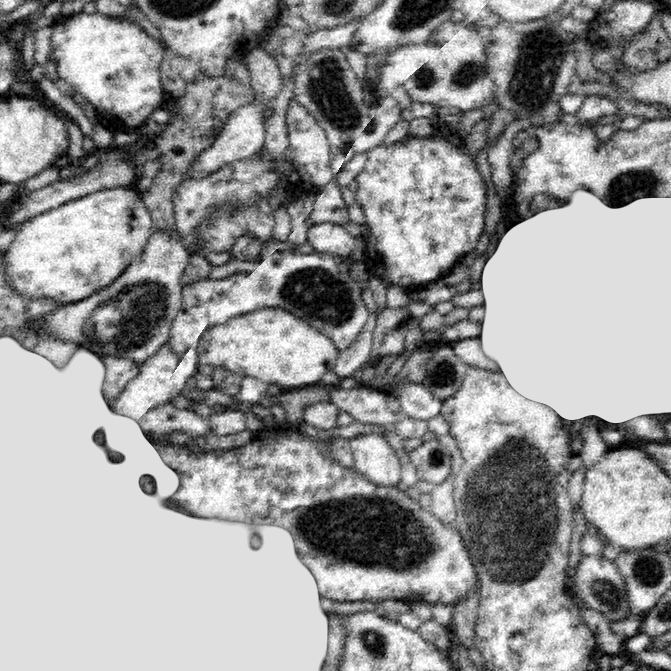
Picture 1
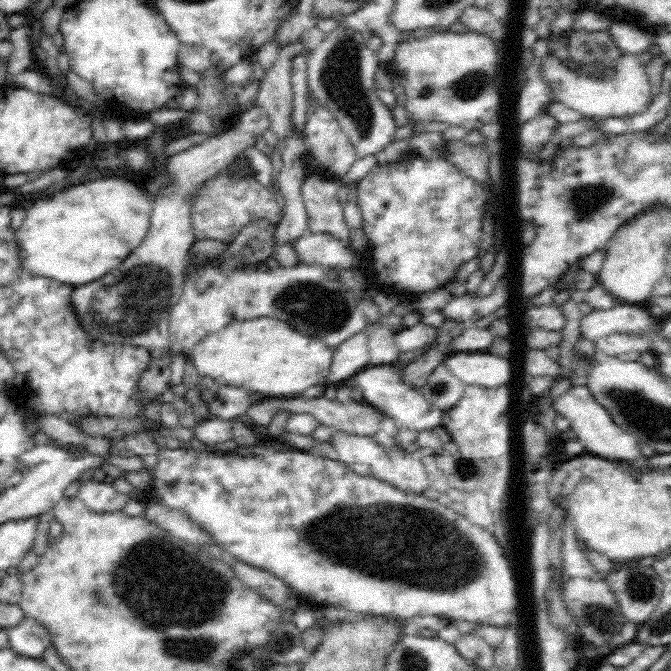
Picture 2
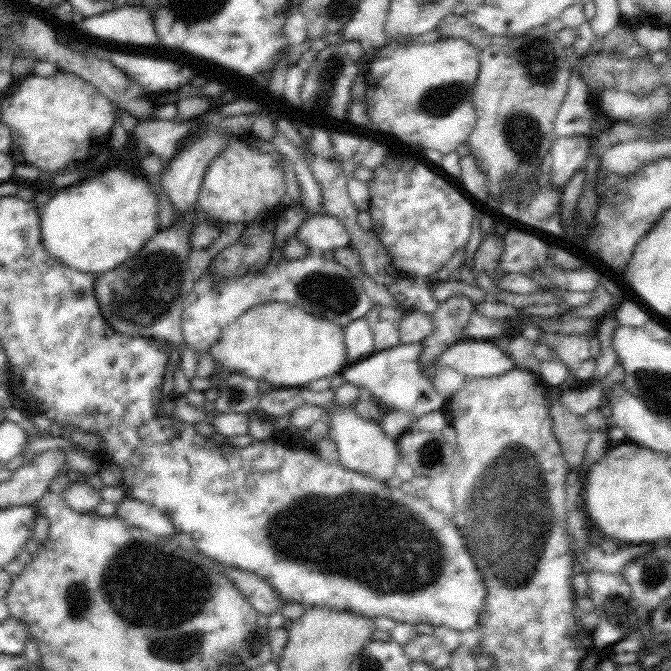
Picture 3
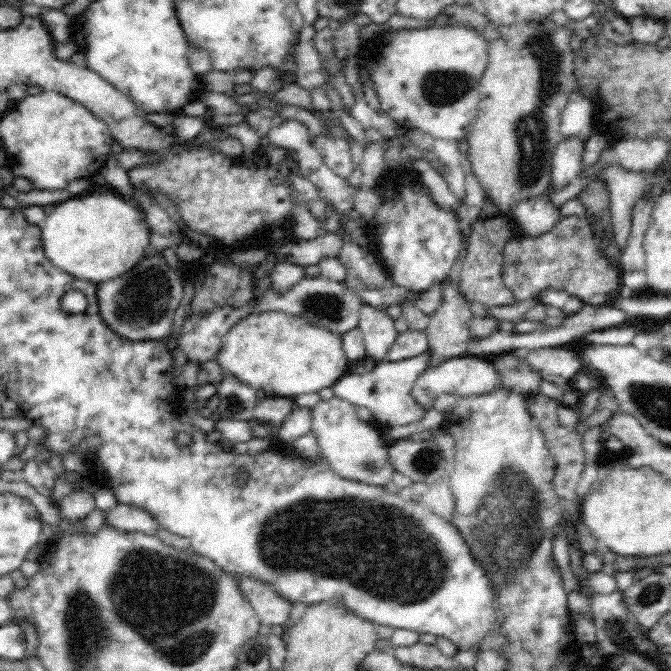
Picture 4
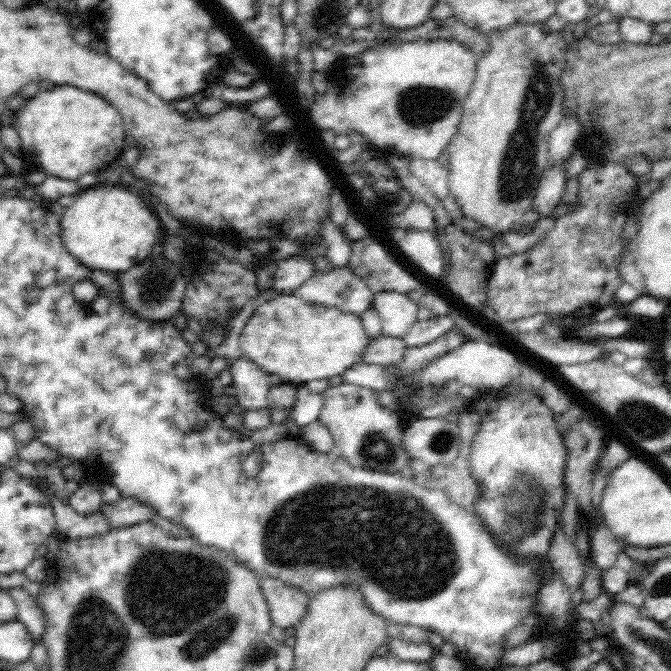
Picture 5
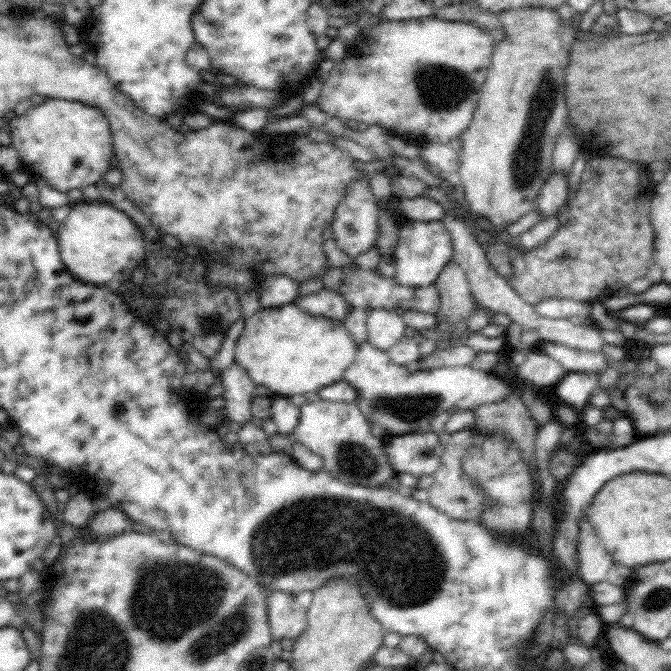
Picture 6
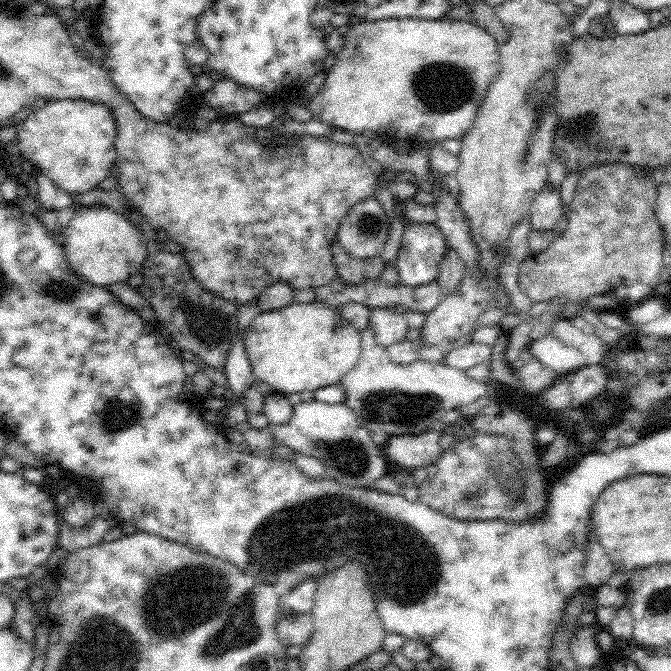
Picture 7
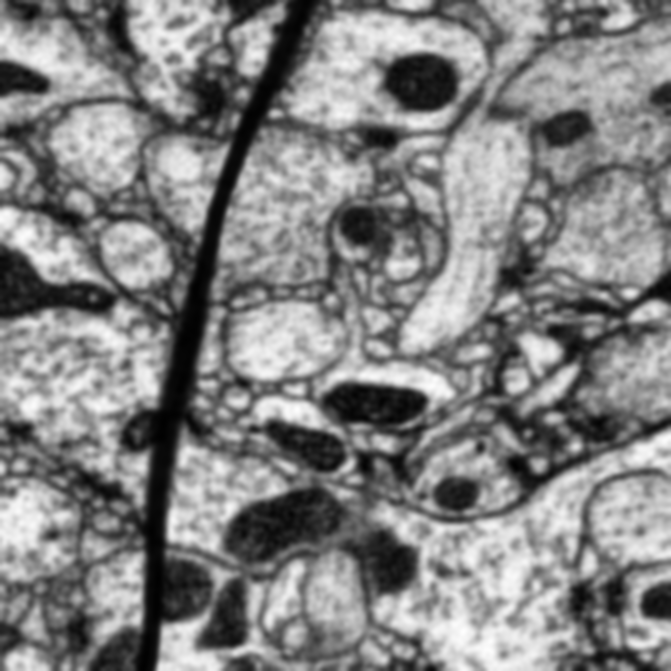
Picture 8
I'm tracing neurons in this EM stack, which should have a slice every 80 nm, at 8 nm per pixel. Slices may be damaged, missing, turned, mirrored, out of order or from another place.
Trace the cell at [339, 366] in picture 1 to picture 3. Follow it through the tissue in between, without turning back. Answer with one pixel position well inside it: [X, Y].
[360, 341]

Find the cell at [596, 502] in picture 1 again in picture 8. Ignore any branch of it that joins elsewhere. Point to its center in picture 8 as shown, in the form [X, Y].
[642, 520]

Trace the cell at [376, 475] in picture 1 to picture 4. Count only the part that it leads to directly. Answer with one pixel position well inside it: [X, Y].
[353, 448]

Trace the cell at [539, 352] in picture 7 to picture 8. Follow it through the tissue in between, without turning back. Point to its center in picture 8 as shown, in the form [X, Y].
[545, 352]

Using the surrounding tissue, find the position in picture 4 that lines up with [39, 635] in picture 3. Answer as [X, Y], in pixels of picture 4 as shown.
[38, 637]

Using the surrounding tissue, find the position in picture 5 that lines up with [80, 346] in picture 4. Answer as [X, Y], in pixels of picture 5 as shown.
[90, 336]

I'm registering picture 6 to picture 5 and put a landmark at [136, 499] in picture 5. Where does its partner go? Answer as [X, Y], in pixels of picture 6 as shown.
[128, 507]

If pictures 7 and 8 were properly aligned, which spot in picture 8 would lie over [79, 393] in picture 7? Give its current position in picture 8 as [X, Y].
[105, 399]

